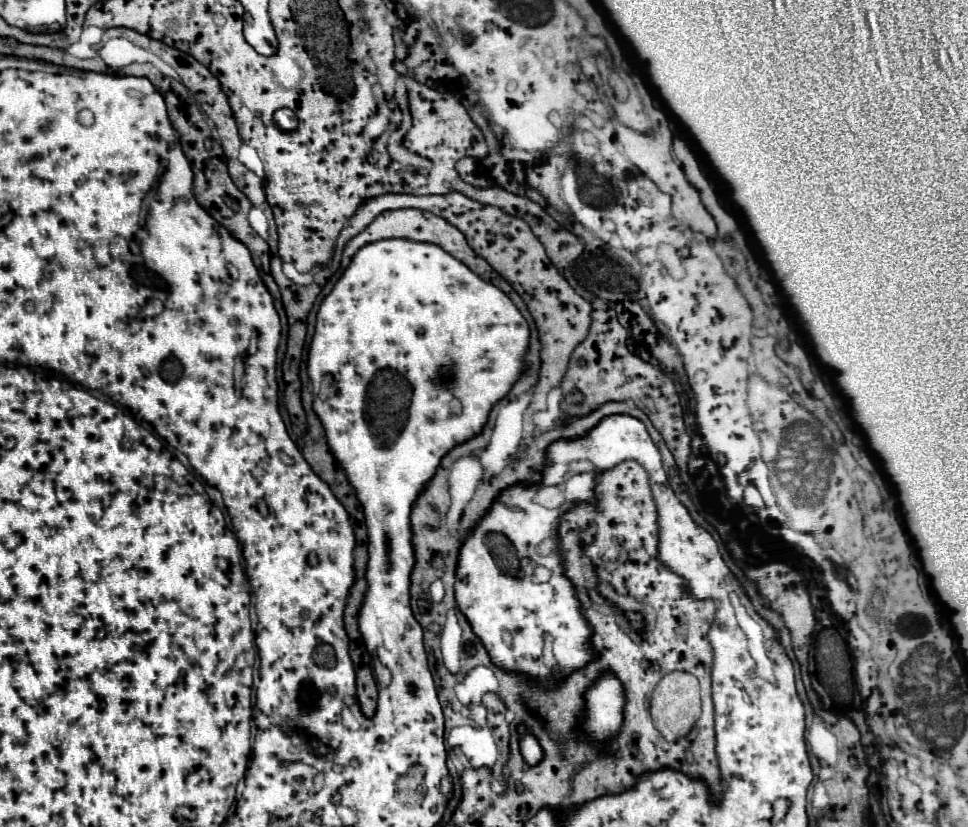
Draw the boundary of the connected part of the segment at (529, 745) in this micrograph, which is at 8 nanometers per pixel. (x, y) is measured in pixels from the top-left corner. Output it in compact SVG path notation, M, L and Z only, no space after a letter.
M524 736L524 744L520 744L520 750L522 750L526 764L532 766L540 762L540 744L532 736Z

